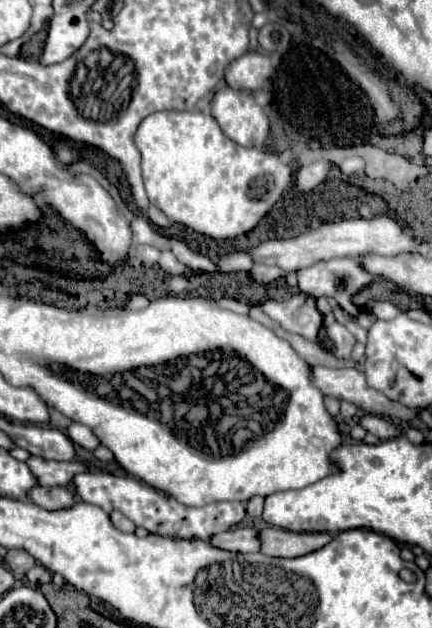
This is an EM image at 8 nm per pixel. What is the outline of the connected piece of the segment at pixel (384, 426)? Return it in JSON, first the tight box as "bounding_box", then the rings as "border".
{"bounding_box":[360,413,398,439],"border":[[[366,413],[362,419],[360,419],[360,425],[368,431],[368,433],[372,433],[372,435],[376,435],[378,439],[392,439],[392,437],[396,437],[398,435],[398,429],[392,425],[392,421],[390,419],[386,419],[386,417],[380,417],[380,415],[370,415],[370,413]]]}

